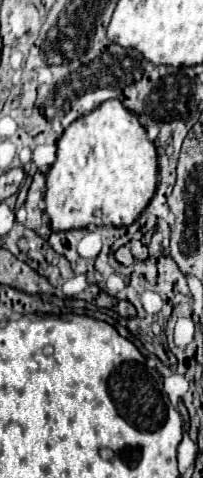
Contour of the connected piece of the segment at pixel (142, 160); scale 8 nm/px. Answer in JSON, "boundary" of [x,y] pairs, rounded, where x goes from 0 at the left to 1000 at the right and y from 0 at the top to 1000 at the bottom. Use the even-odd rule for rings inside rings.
{"boundary":[[[527,209],[478,230],[379,247],[281,297],[281,335],[232,364],[222,444],[271,485],[438,477],[438,473],[645,473],[744,423],[773,397],[773,314],[724,289],[675,243],[586,209]]]}

